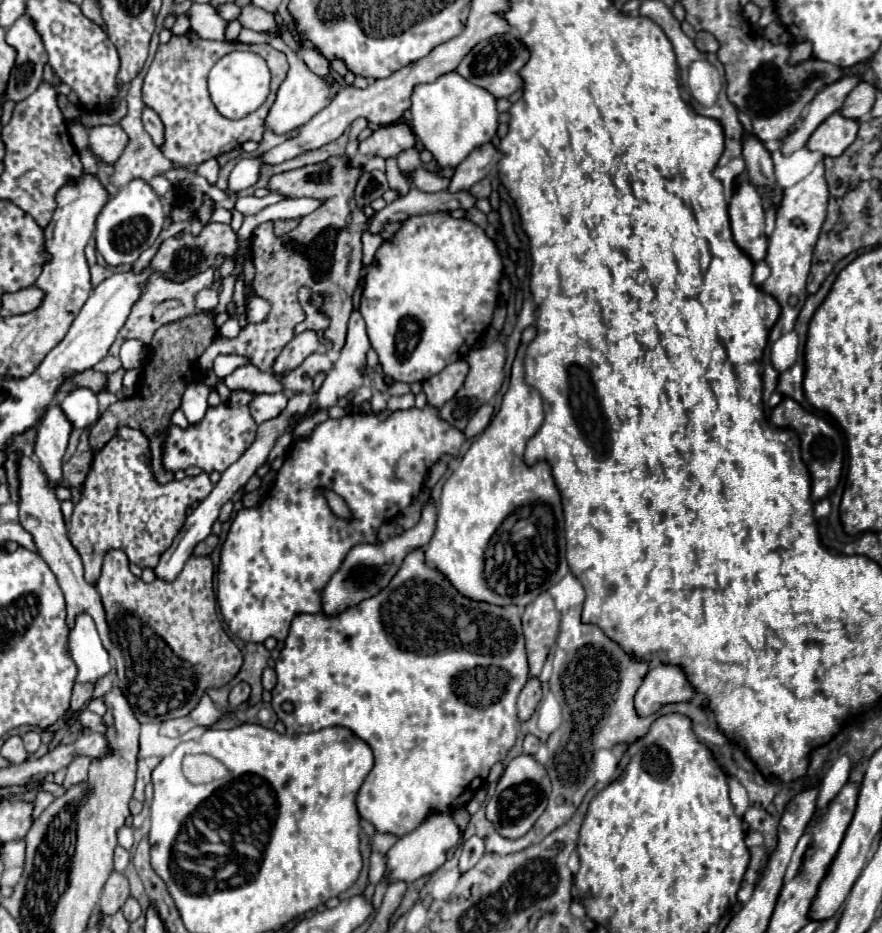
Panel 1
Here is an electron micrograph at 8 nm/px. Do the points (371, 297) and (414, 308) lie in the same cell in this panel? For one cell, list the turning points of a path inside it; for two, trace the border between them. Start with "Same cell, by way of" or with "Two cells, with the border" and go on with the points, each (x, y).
Same cell, by way of (373, 292)

